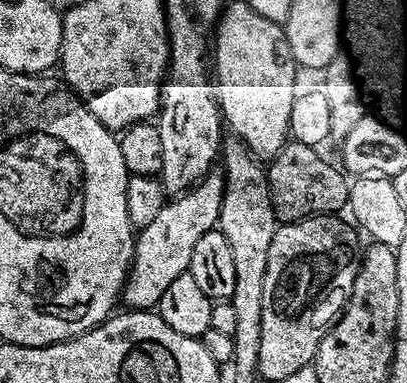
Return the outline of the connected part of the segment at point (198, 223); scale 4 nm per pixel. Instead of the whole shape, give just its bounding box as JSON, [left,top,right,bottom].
[120,177,222,311]

